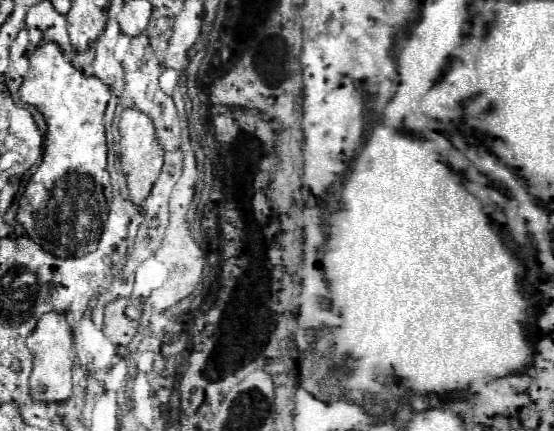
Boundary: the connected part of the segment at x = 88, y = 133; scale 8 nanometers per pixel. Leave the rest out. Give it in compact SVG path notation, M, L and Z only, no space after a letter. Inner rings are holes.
M56 43L40 45L30 57L30 71L20 85L20 99L28 105L34 105L48 125L46 129L46 147L42 165L30 177L24 197L18 201L16 219L22 225L28 225L28 217L44 205L44 197L52 193L52 185L60 181L60 177L68 177L68 173L84 173L84 177L92 177L100 189L108 181L106 169L106 135L104 135L104 111L110 101L110 87L104 85L96 77L88 77L82 71L74 69L68 63Z

